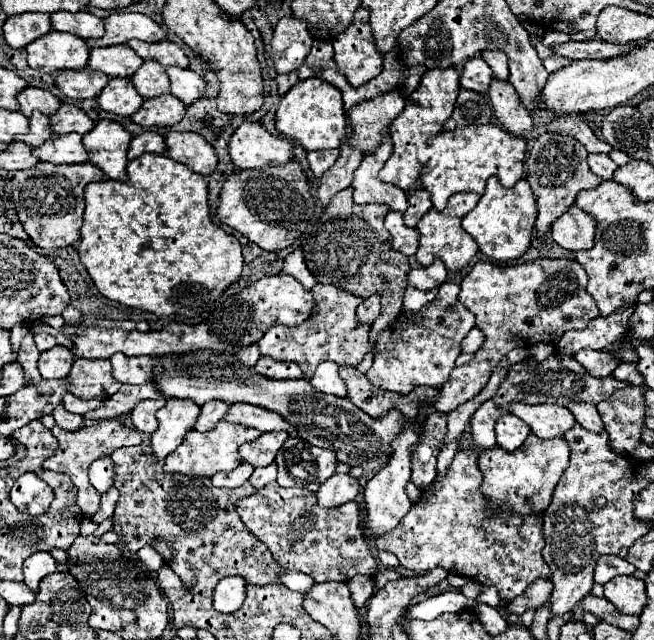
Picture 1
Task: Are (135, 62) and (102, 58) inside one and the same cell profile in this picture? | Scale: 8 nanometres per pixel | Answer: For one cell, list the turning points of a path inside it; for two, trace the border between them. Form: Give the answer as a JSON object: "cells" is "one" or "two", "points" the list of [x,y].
{"cells":"one","points":[[118,58]]}

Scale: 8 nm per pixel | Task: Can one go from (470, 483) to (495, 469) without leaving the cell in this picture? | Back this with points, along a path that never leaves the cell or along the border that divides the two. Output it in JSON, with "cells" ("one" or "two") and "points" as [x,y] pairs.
{"cells":"two","points":[[479,451],[478,463],[483,475],[483,483],[480,489],[485,495],[485,500],[494,509],[508,504],[513,514],[524,516]]}

